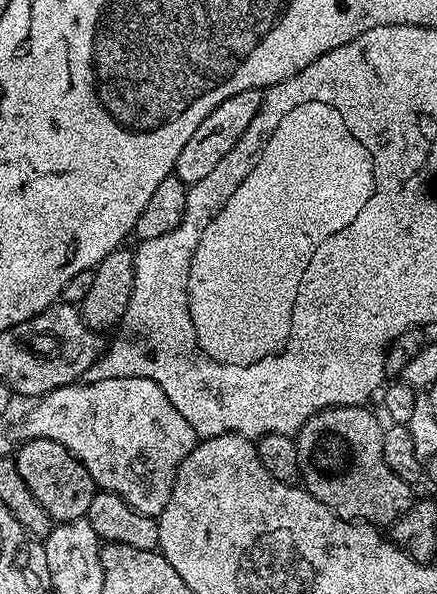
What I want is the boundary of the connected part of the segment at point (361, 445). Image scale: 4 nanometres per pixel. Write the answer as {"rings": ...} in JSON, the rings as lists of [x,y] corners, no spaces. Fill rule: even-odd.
{"rings":[[[330,406],[329,409],[317,412],[309,420],[305,420],[298,434],[294,435],[294,439],[303,489],[308,490],[321,506],[329,508],[339,518],[358,520],[363,524],[383,528],[401,517],[411,507],[413,486],[412,483],[401,480],[401,476],[397,476],[393,468],[385,464],[383,455],[385,426],[384,423],[379,423],[380,415],[376,414],[367,406]]]}

